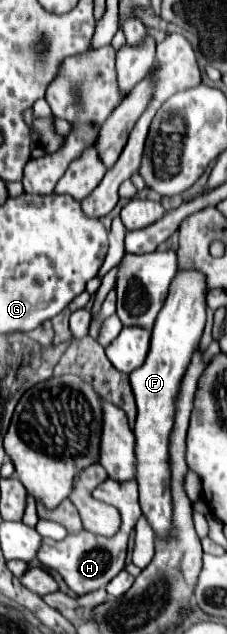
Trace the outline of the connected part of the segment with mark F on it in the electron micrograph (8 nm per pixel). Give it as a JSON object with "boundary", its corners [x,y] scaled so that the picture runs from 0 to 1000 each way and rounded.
{"boundary":[[[784,424],[749,446],[740,472],[705,487],[643,569],[573,588],[581,617],[608,639],[599,658],[599,759],[617,768],[626,809],[652,815],[687,847],[722,847],[758,834],[758,781],[749,781],[749,733],[740,733],[740,686],[767,670],[767,629],[802,591],[837,573],[907,509],[907,434],[863,424]]]}

